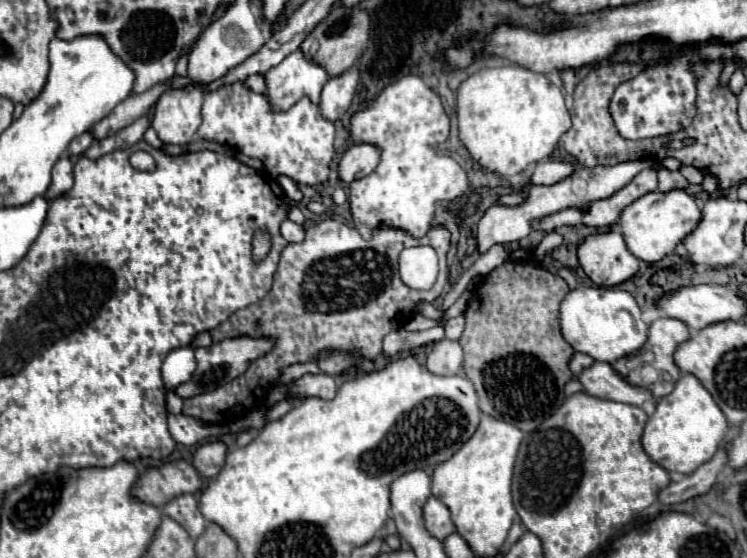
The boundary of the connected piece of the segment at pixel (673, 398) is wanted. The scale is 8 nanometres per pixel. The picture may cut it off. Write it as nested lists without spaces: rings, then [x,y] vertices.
[[[685,373],[675,383],[673,393],[663,397],[657,403],[655,413],[649,417],[643,433],[643,449],[655,463],[663,465],[667,471],[693,473],[715,455],[727,429],[727,417],[713,401],[711,393],[701,385],[695,375]]]

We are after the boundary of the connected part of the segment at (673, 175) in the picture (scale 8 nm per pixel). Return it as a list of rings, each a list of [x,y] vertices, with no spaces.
[[[665,167],[659,169],[659,191],[671,191],[671,189],[687,189],[687,179],[679,171],[669,171]]]

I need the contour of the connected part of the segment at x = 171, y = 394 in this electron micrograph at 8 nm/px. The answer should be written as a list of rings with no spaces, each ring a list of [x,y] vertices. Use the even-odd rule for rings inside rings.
[[[167,391],[166,407],[169,413],[177,415],[182,413],[183,399],[175,391]]]

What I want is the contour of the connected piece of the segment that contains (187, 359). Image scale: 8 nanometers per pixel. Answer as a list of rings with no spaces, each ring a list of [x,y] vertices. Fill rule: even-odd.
[[[191,345],[171,351],[165,357],[165,363],[161,367],[165,387],[167,389],[175,389],[177,385],[189,381],[193,371],[195,371],[195,367],[197,367],[197,363],[195,363],[195,349]]]

